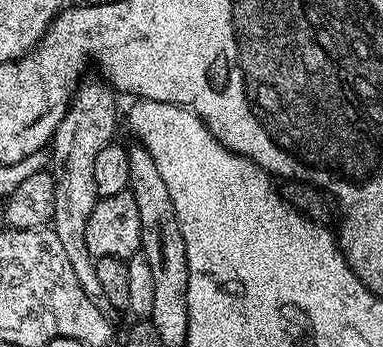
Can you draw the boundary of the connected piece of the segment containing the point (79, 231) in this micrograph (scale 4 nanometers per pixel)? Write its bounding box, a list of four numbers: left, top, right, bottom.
[50,79,118,309]

